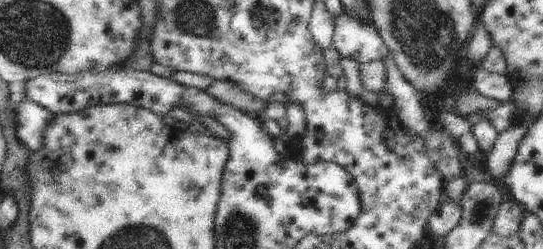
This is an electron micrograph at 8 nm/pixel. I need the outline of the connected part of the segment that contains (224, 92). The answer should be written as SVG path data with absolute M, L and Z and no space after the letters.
M231 80L214 81L205 89L205 92L211 94L217 102L233 106L239 111L250 115L260 117L266 108L265 102L261 102L259 98L251 96L251 94L245 92L245 90L241 90L241 88L239 88L237 84L233 84Z

